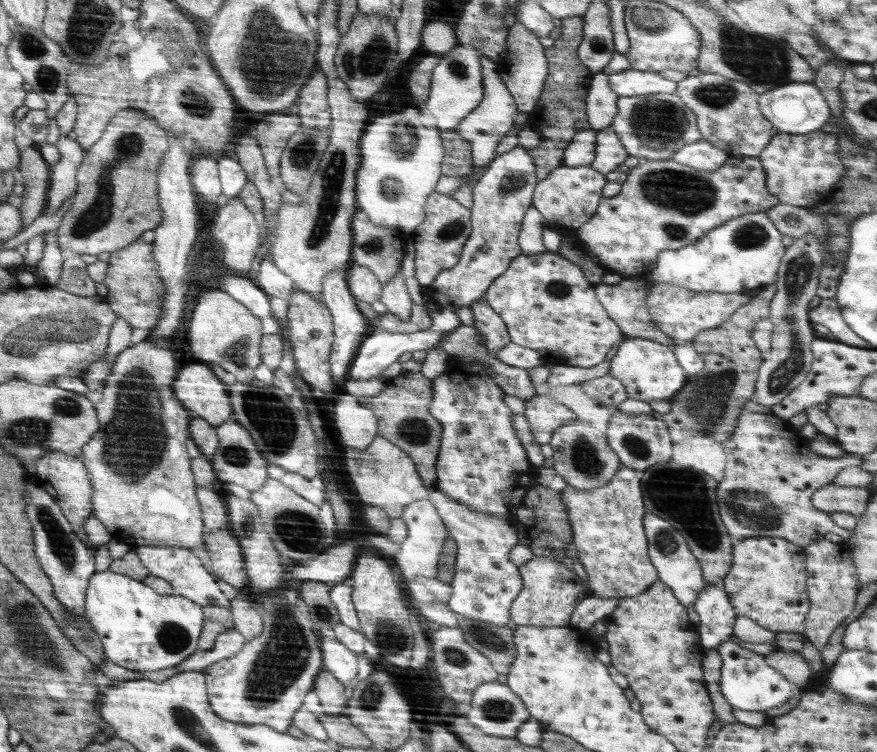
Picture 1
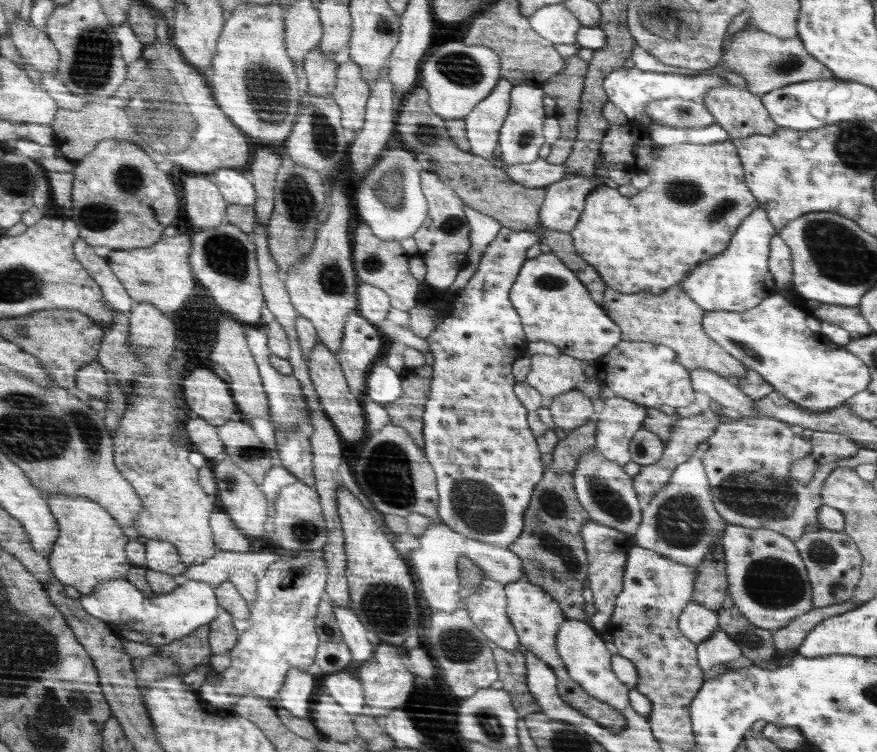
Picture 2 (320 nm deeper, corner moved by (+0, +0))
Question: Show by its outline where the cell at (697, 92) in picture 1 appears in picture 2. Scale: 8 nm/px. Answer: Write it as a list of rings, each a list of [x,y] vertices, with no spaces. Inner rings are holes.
[[[725,83],[723,86],[717,86],[709,90],[702,101],[714,117],[715,122],[726,130],[730,140],[733,138],[746,138],[753,134],[771,135],[778,127],[771,119],[759,96],[752,94],[748,89]]]

